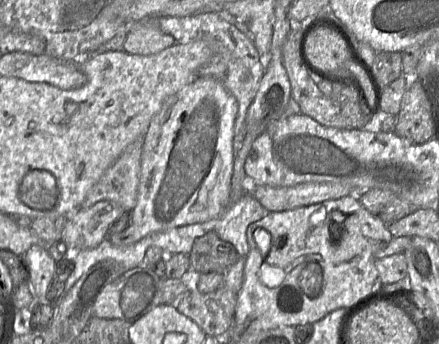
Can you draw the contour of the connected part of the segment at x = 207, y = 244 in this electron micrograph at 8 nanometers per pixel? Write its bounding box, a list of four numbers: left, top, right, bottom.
[189,231,240,273]

